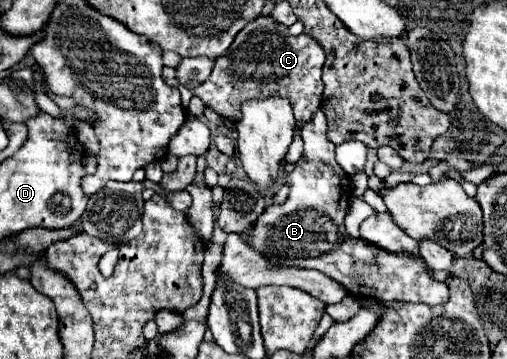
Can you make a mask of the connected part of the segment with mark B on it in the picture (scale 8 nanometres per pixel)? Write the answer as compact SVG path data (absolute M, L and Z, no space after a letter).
M320 109L300 133L304 141L304 157L286 177L286 185L290 187L288 201L284 205L268 205L264 209L248 233L250 247L260 251L274 265L318 269L356 295L376 293L376 299L382 303L446 303L446 283L440 283L430 275L422 257L388 255L388 251L380 251L378 247L372 247L372 243L354 239L344 231L346 199L352 195L352 185L350 177L344 175L344 169L336 163L334 143L330 143L326 137L326 117Z

